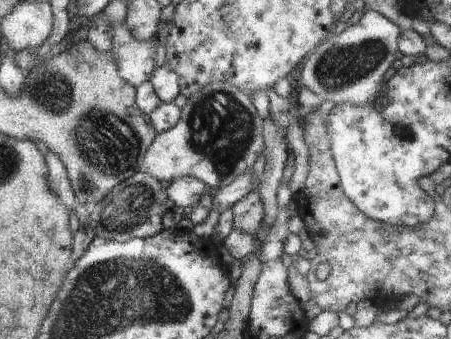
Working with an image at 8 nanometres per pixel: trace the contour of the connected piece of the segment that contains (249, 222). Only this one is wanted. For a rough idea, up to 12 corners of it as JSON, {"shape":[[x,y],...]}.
{"shape":[[258,189],[232,206],[233,226],[256,235],[264,222]]}

